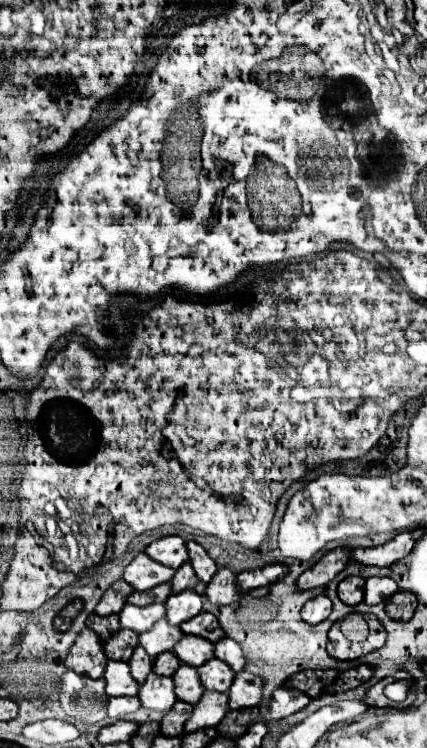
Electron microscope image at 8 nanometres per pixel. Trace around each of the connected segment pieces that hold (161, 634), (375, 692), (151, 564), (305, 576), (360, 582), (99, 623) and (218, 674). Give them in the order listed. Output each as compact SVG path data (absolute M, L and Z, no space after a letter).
M164 618L158 620L148 632L142 632L138 636L138 644L154 658L162 652L168 652L174 648L174 644L182 638L182 630L178 626L170 626Z
M388 676L388 678L380 680L378 684L374 684L374 686L366 692L366 698L364 698L366 706L372 706L372 708L402 708L402 704L398 704L398 702L386 698L386 694L384 694L384 686L390 684L390 682L394 682L392 676Z
M144 552L138 554L124 570L124 580L134 590L150 590L162 582L170 582L174 576L172 568L166 568L154 560L150 560Z
M336 548L328 554L324 554L312 568L308 568L306 572L302 572L298 576L296 588L300 592L304 592L304 590L312 590L312 588L328 584L338 572L342 572L346 568L348 556L350 556L348 548Z
M350 576L338 584L338 596L344 604L356 606L364 598L364 578L362 576Z
M90 614L88 620L86 620L86 626L92 630L92 632L98 632L100 640L104 642L106 638L110 638L114 632L120 630L120 622L118 622L118 616L108 616L108 618L100 618L98 614Z
M212 658L198 668L198 676L206 690L226 692L226 688L230 688L234 680L234 670L228 664L222 664L222 660Z

